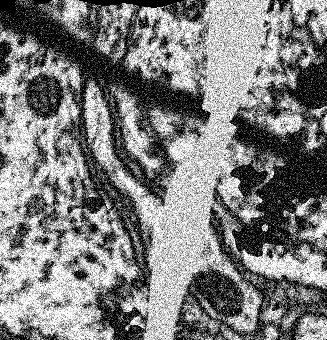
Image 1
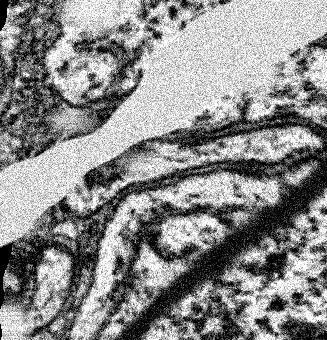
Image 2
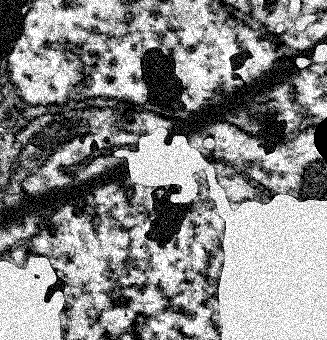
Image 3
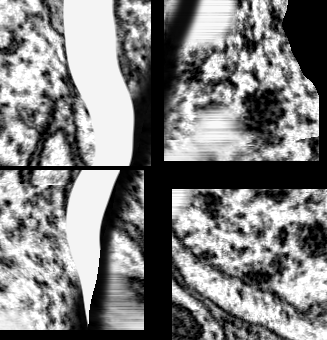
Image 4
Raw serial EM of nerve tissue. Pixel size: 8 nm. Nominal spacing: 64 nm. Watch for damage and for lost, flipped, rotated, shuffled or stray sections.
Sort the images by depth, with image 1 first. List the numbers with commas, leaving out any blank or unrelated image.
1, 4, 2, 3

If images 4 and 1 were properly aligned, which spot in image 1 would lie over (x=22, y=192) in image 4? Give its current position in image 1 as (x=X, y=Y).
(x=54, y=187)

